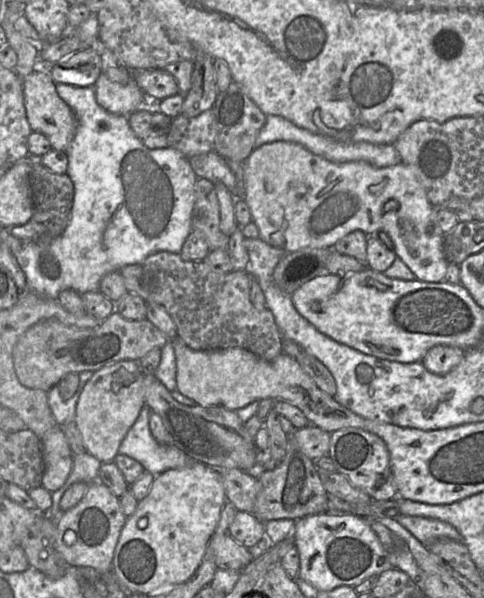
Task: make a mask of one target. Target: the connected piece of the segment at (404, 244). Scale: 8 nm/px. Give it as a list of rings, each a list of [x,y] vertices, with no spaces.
[[[275,141],[264,144],[258,148],[253,149],[249,157],[244,161],[244,201],[250,208],[252,221],[259,229],[259,239],[267,244],[281,248],[286,253],[295,252],[303,248],[331,248],[340,239],[347,234],[360,230],[368,237],[374,235],[376,232],[382,230],[387,232],[394,244],[394,252],[400,258],[411,272],[416,276],[416,279],[424,282],[440,282],[444,280],[448,260],[444,252],[444,236],[440,226],[436,220],[436,210],[428,200],[426,192],[411,167],[400,162],[397,165],[378,168],[365,161],[351,161],[344,163],[334,163],[327,159],[313,154],[308,149],[300,144],[289,141]]]

